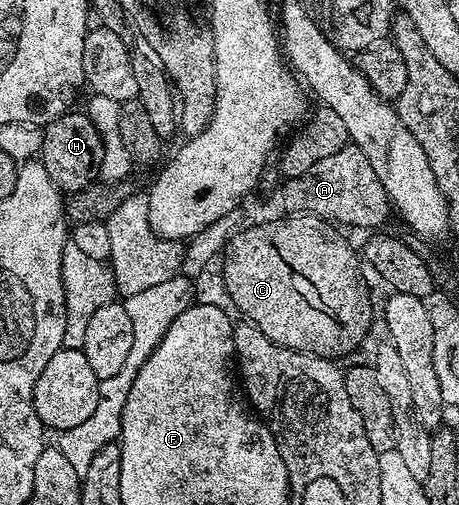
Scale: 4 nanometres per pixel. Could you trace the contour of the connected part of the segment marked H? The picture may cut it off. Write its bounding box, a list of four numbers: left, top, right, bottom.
[40,113,102,196]

